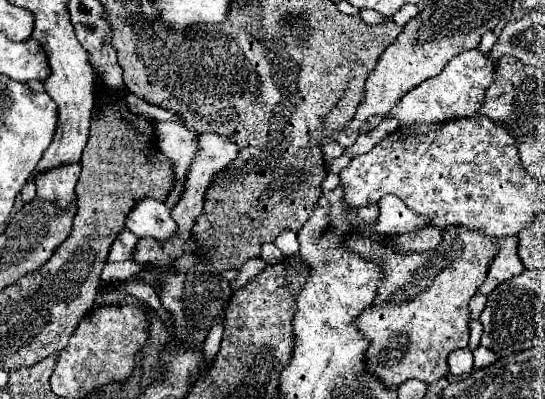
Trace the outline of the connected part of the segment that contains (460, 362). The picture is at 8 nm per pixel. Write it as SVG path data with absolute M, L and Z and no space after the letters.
M460 348L448 356L448 370L452 376L462 376L472 372L472 350Z

